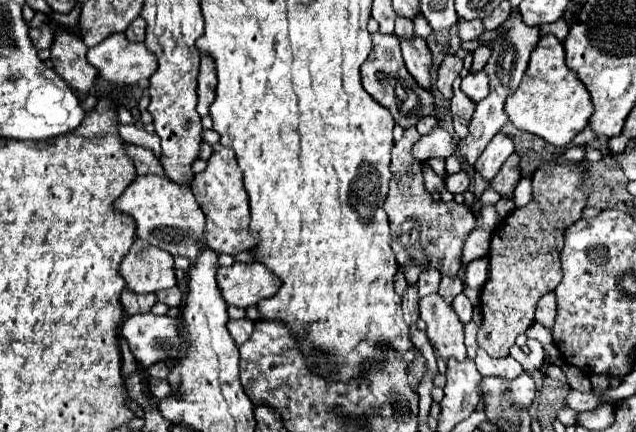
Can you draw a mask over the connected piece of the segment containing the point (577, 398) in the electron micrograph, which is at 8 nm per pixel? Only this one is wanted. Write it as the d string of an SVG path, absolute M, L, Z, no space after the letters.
M570 389L570 393L568 393L568 397L566 397L566 405L568 407L572 407L572 409L576 409L576 411L588 411L588 409L594 409L598 403L602 403L604 399L600 399L598 395L594 395L594 393L580 393L580 391L574 391L574 389Z

